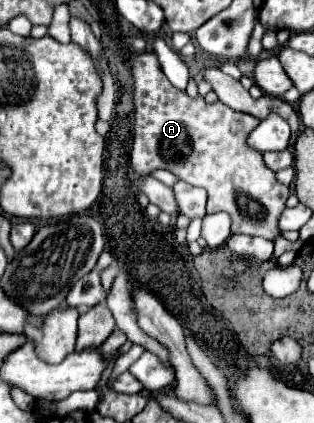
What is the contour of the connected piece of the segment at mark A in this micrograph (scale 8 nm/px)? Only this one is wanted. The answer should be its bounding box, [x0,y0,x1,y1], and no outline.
[130,52,290,240]

